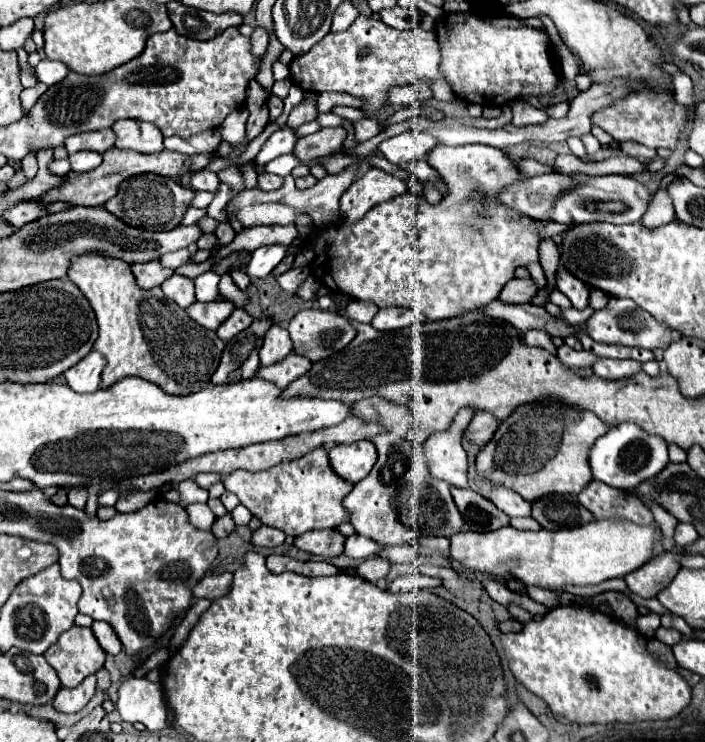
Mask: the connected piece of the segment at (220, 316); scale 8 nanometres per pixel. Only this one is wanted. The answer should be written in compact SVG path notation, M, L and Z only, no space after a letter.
M220 299L216 303L198 303L196 301L192 307L186 309L186 313L190 319L194 319L204 329L216 329L224 319L230 317L230 313L234 309L236 309L234 303Z

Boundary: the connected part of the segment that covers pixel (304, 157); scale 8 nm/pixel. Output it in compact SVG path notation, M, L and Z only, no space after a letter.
M332 127L320 129L320 131L316 131L312 135L306 135L306 137L300 137L296 141L294 157L300 163L310 163L316 157L336 153L336 151L342 149L344 137L346 137L346 131L342 127L336 127L336 129L332 129Z

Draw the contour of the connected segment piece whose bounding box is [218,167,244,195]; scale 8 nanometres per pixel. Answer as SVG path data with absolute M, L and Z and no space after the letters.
M228 167L228 169L220 171L218 177L220 177L220 181L228 183L234 189L234 195L240 193L240 191L244 191L244 177L236 171L236 167Z

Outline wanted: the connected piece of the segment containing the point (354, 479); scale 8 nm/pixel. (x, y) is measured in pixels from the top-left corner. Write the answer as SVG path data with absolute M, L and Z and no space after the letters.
M366 439L348 445L334 445L328 455L332 469L350 483L358 483L360 479L364 479L376 463L376 447Z

